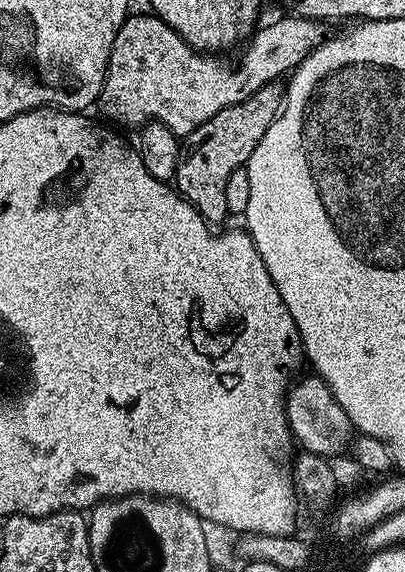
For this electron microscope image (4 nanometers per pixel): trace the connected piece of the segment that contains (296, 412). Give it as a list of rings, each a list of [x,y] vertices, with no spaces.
[[[315,372],[306,374],[293,381],[284,400],[284,411],[288,417],[288,427],[292,429],[292,437],[301,449],[325,459],[343,455],[354,438],[353,424],[320,375]]]

